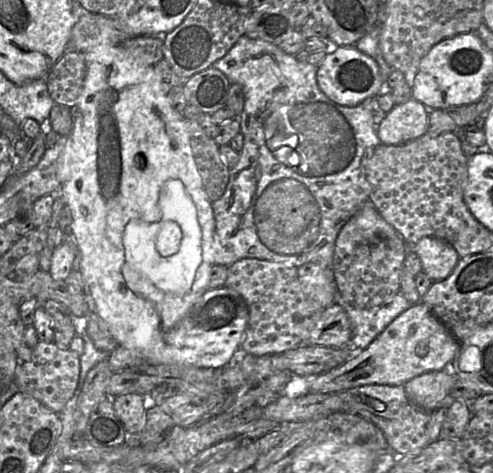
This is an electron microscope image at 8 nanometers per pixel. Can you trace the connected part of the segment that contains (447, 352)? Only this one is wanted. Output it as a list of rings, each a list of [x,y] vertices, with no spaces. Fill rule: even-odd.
[[[422,302],[396,317],[367,348],[357,350],[344,364],[308,379],[308,393],[334,393],[369,384],[404,385],[426,372],[451,370],[460,342]]]

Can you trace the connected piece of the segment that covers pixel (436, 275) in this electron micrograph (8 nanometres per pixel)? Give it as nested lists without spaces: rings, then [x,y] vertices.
[[[423,237],[409,247],[418,254],[422,263],[422,271],[432,281],[447,278],[460,259],[453,246],[436,237]]]

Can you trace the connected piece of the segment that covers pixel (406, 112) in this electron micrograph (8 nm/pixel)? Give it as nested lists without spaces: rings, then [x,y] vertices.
[[[410,99],[386,113],[377,127],[382,144],[399,145],[415,140],[427,133],[428,109],[420,102]]]

